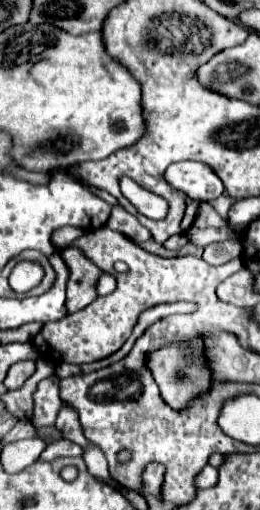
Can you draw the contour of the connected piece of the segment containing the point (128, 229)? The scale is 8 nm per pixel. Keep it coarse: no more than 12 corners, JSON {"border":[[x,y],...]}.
{"border":[[121,205],[113,207],[107,227],[135,243],[151,233]]}

